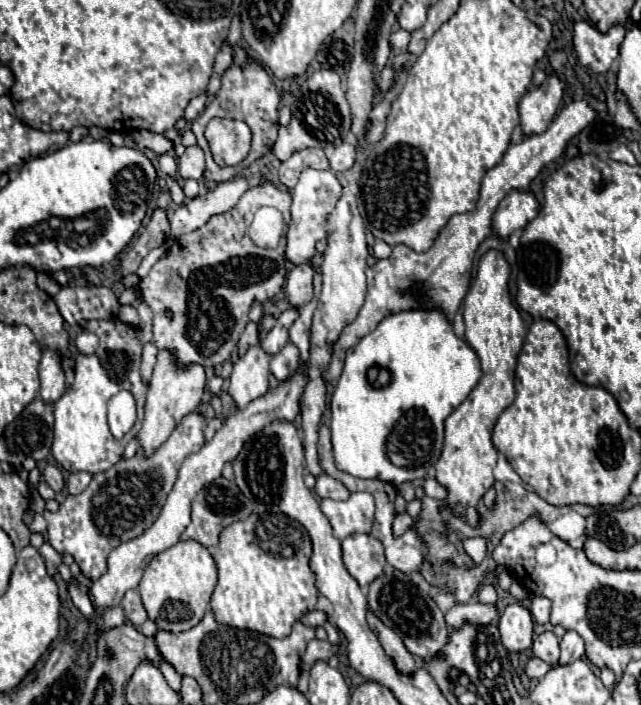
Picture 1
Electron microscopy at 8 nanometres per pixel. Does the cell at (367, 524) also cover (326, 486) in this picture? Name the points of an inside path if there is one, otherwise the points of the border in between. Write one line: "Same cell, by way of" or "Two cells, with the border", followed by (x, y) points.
Two cells, with the border (319, 499), (343, 501), (344, 499), (349, 499), (349, 496), (351, 496), (352, 493)

